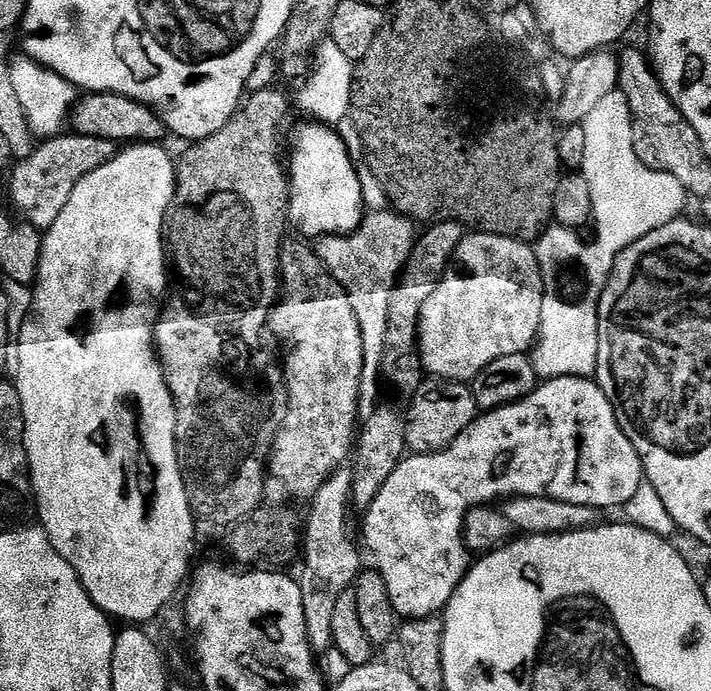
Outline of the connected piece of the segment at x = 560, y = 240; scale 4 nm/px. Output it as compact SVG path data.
M619 90L602 98L602 102L583 120L584 168L583 176L588 179L592 191L591 223L596 223L596 241L587 244L579 240L571 228L552 226L535 241L536 260L540 264L540 286L542 289L542 318L540 334L531 349L532 365L537 377L557 380L563 376L595 377L598 362L598 306L600 296L612 267L622 254L622 250L633 247L646 234L666 226L677 219L684 208L686 193L682 182L665 172L647 168L638 158L632 145L632 111L626 98Z

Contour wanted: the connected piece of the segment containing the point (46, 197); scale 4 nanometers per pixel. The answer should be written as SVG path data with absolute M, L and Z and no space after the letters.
M59 134L37 143L24 160L15 163L10 196L21 214L19 217L37 230L54 226L54 222L58 222L58 214L62 214L62 206L66 206L70 194L74 194L74 186L78 186L86 174L98 170L98 166L105 164L118 151L115 143L100 137L69 135Z

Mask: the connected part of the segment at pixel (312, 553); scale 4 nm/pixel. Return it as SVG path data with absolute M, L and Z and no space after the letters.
M341 466L328 477L328 481L318 490L318 494L312 497L308 512L308 529L302 532L302 561L298 583L302 590L302 606L306 616L306 630L308 631L308 643L312 645L317 657L330 652L332 644L332 623L334 622L334 606L342 593L349 591L355 585L356 577L362 571L360 565L360 552L356 549L356 540L348 529L348 508L350 509L350 497L352 494L352 473L347 467Z

